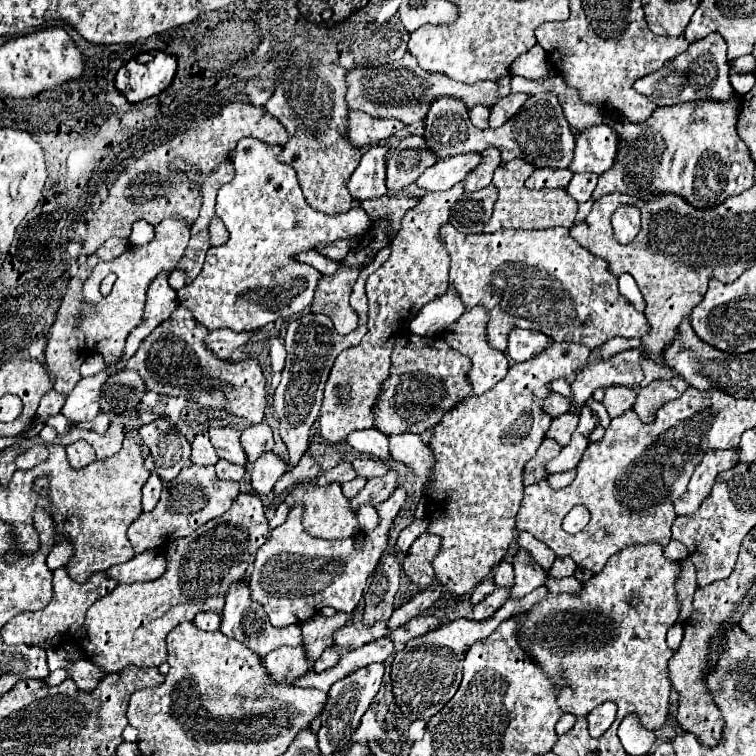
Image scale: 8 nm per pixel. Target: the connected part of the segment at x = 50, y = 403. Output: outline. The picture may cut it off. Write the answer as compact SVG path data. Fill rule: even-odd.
M51 390L48 394L42 397L36 412L36 417L43 422L49 417L60 413L64 403L64 396L55 390Z

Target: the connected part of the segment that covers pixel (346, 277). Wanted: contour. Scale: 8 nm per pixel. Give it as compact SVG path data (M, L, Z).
M340 268L334 276L322 276L314 300L310 304L312 312L320 312L332 318L338 334L348 334L358 326L358 314L350 314L350 290L360 274L360 268Z

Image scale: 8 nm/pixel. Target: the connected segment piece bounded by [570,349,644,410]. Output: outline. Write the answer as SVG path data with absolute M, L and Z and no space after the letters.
M626 350L616 354L612 360L592 362L574 378L574 408L580 410L582 404L592 396L592 392L600 386L638 386L644 380L644 372L640 368L640 350Z

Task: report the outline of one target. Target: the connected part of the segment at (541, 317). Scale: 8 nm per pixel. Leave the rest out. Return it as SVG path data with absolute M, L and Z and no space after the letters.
M450 222L440 226L440 238L448 250L448 254L452 256L450 262L450 284L452 288L458 292L464 308L474 308L474 306L482 306L488 310L488 324L486 324L486 340L490 340L488 344L494 350L506 350L506 336L510 332L510 328L528 328L528 330L538 330L546 336L550 336L554 342L578 342L584 344L588 348L598 348L602 342L616 338L616 336L626 336L626 338L640 338L646 332L650 332L650 322L646 318L644 312L634 310L634 306L618 292L618 280L616 276L612 276L608 272L608 264L602 258L596 258L594 254L590 254L586 248L582 248L568 232L568 228L548 228L548 230L506 230L506 232L494 232L494 234L460 234Z

